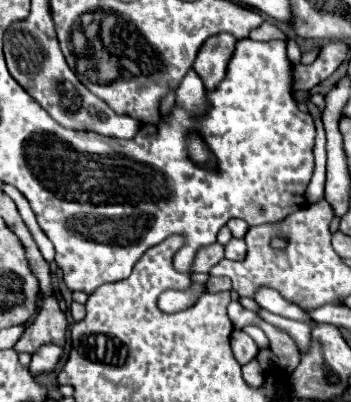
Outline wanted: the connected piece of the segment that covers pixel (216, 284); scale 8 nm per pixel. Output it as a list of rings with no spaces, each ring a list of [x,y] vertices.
[[[212,278],[206,282],[206,290],[208,292],[222,292],[222,290],[230,290],[232,288],[232,282],[230,278]]]

